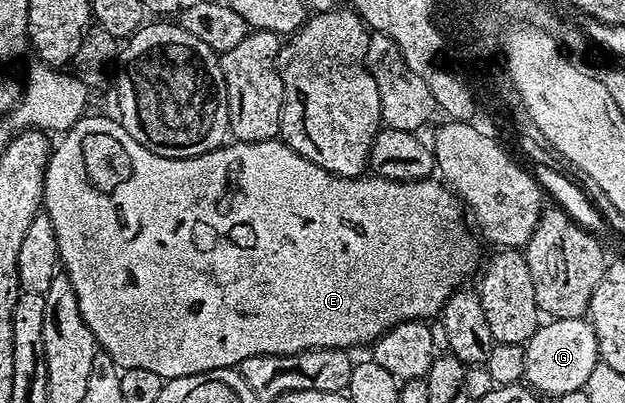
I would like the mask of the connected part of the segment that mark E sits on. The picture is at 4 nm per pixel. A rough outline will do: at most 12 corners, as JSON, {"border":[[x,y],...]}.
{"border":[[83,115],[44,213],[163,379],[353,350],[479,268],[441,180]]}

